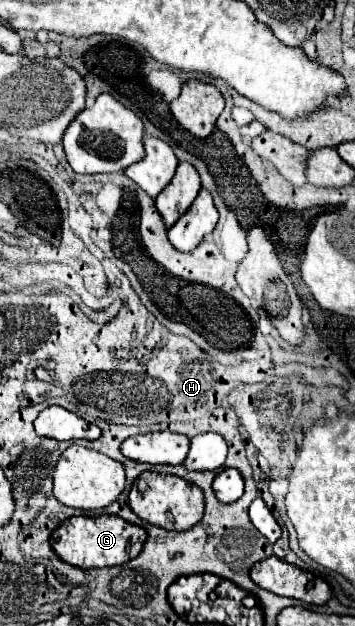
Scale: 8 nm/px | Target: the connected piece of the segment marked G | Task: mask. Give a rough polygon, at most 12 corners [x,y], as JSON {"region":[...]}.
{"region":[[76,516],[52,534],[78,568],[126,564],[146,530],[120,516]]}

